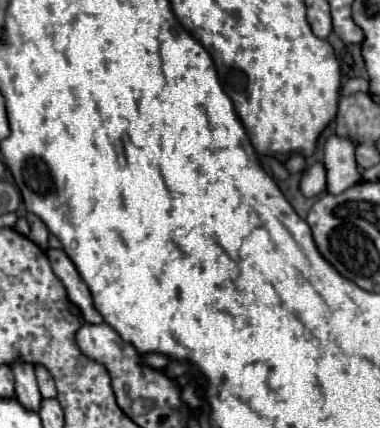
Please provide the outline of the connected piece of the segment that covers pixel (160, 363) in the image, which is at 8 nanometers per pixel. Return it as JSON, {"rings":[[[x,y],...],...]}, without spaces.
{"rings":[[[145,354],[143,362],[149,364],[149,366],[153,366],[153,368],[157,368],[157,370],[163,370],[171,362],[171,358],[167,358],[163,354]]]}

